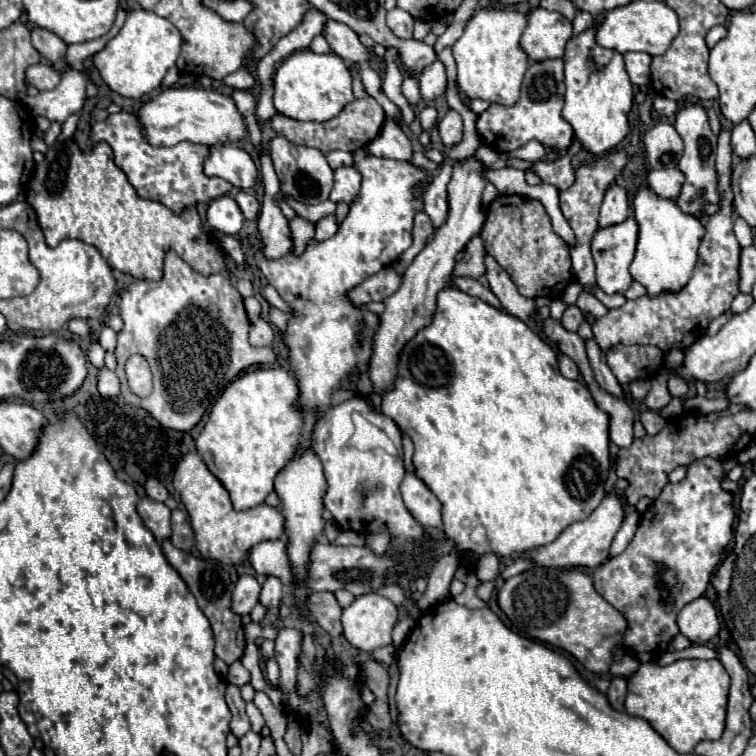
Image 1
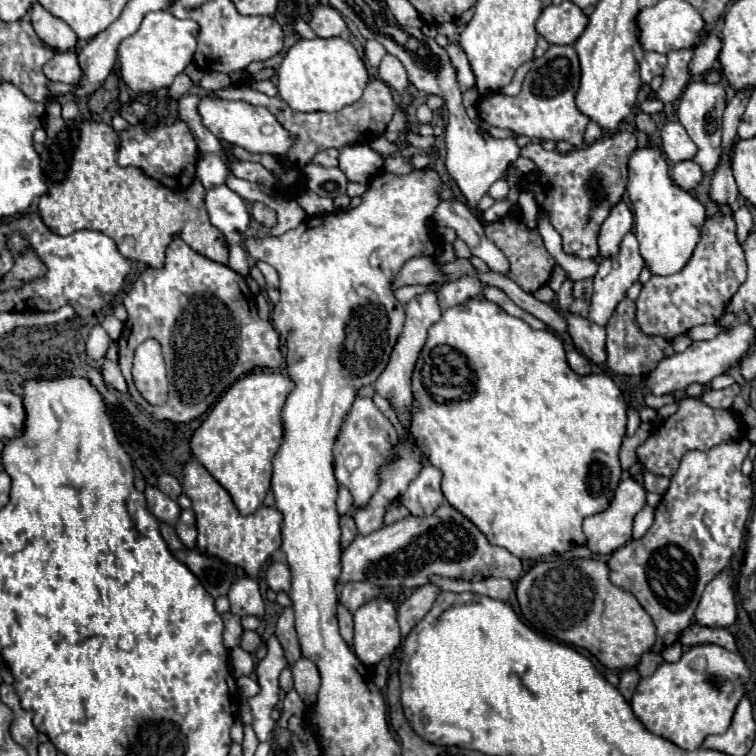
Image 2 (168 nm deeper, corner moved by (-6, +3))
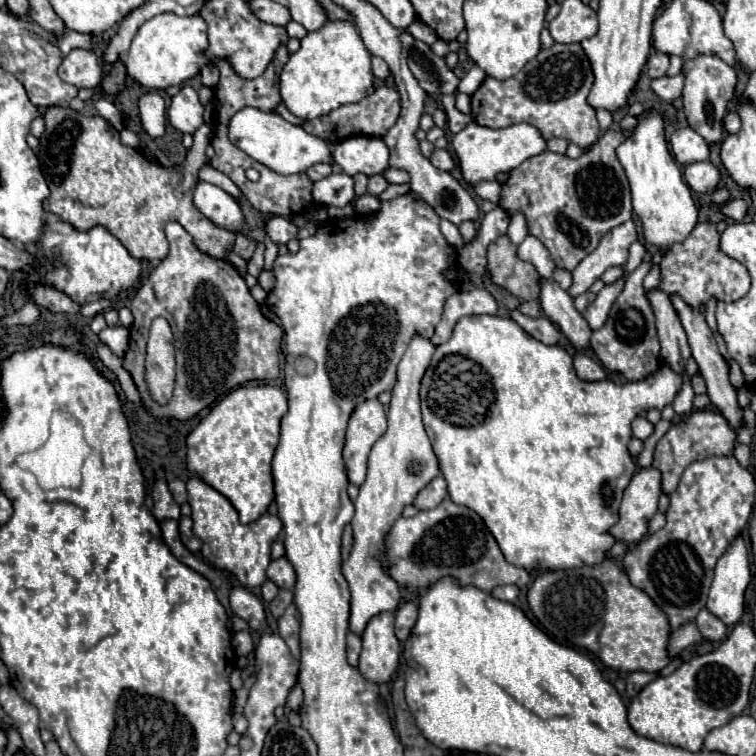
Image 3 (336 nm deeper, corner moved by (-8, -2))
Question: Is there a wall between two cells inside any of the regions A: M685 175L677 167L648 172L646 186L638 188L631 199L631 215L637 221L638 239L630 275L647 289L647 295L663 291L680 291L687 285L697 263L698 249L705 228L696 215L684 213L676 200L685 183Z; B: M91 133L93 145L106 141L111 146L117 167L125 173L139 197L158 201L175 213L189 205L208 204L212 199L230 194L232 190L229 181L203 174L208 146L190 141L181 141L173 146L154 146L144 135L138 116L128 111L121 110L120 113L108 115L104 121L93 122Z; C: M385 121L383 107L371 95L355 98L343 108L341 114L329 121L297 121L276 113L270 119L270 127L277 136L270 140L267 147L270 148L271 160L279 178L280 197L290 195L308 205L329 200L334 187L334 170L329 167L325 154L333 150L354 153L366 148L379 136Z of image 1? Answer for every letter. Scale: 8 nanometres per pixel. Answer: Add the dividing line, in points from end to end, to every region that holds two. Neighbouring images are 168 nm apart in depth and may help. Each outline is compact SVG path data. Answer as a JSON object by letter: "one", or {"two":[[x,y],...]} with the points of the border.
{"A":{"two":[[646,185],[661,196],[675,200]]},"B":"one","C":{"two":[[277,135],[280,134],[291,142],[300,145],[315,147],[324,154]]}}

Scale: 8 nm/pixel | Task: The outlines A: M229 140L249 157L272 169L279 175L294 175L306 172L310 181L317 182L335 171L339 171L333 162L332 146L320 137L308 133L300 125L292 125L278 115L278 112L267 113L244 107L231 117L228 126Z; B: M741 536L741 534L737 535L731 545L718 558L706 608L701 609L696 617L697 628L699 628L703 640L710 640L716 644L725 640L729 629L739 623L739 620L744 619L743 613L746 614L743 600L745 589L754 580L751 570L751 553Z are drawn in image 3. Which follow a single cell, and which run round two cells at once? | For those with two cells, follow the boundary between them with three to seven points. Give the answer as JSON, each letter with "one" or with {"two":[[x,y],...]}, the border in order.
{"A":{"two":[[305,171],[311,165],[319,162],[327,163],[334,171]]},"B":{"two":[[705,608],[708,608],[718,616],[729,628]]}}

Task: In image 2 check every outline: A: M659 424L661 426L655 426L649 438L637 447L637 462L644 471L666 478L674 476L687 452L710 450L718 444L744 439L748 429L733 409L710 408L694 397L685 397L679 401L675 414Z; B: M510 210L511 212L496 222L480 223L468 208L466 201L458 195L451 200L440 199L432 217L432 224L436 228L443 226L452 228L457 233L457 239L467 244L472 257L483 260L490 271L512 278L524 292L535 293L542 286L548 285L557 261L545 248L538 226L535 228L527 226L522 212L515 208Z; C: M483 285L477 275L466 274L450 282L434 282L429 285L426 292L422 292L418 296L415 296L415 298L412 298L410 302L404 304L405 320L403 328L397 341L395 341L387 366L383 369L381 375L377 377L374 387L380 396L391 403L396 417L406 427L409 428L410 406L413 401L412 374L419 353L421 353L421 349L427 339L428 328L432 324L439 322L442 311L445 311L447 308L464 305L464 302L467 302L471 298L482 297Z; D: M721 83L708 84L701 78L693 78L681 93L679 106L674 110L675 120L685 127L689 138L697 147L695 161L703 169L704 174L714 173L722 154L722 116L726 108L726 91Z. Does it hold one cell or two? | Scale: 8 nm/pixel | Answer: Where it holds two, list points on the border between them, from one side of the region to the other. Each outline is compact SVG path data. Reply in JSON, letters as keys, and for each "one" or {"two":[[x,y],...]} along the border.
{"A":"one","B":{"two":[[484,224],[484,233],[508,261],[508,275]]},"C":{"two":[[443,282],[438,291],[438,304],[442,310]]},"D":"one"}

